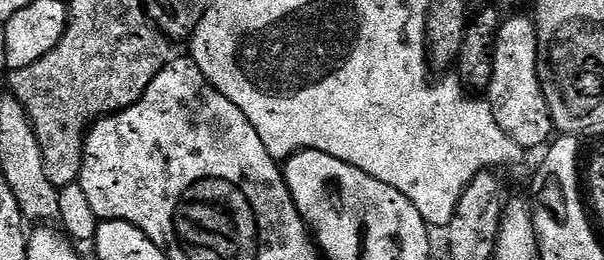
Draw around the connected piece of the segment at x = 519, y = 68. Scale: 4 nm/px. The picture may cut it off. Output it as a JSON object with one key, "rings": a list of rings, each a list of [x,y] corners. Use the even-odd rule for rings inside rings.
{"rings":[[[506,17],[496,35],[491,82],[485,89],[495,122],[522,150],[547,144],[555,130],[538,80],[538,46],[537,25],[532,17]]]}

